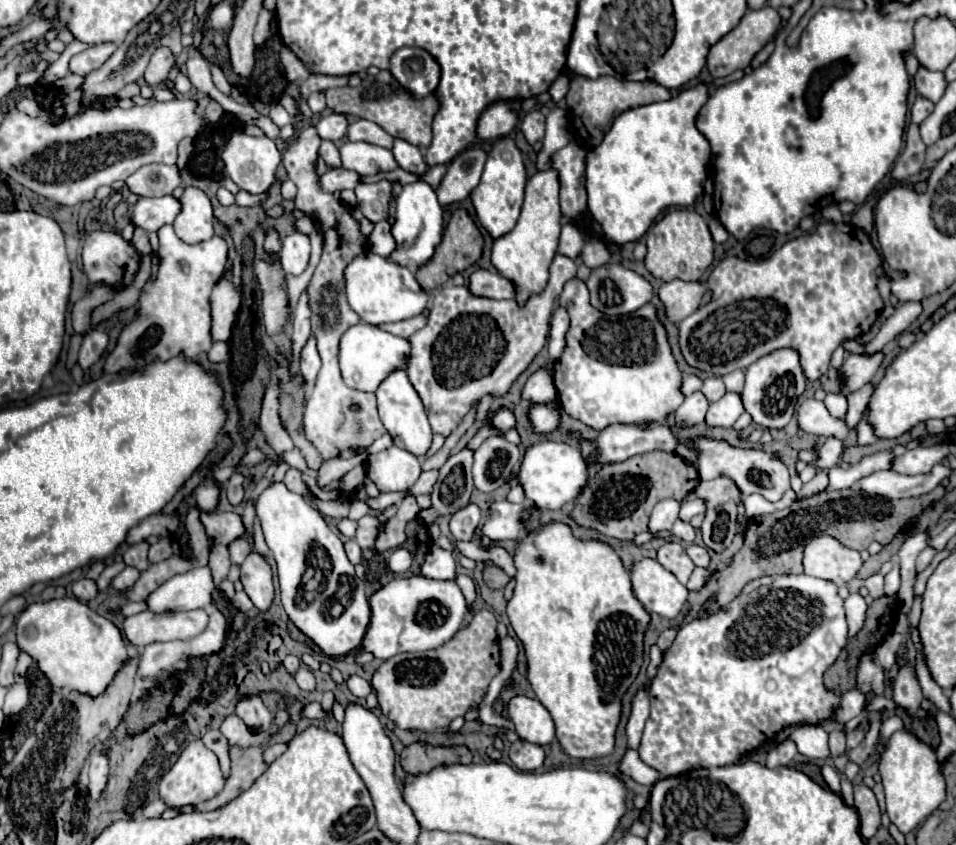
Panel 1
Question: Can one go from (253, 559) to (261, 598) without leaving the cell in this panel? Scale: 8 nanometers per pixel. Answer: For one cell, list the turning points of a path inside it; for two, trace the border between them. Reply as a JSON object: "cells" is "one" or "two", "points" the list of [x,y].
{"cells":"one","points":[[258,578]]}

